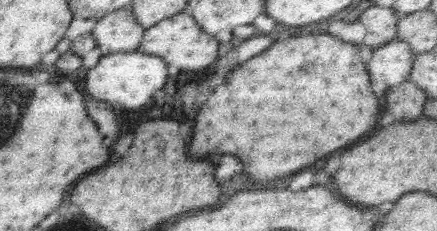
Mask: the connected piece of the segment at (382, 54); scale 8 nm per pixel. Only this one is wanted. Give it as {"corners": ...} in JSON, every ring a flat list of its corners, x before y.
{"corners":[[394,40,380,48,373,49,373,57,368,62,368,74,372,78,372,90,374,90,374,94,380,98,393,86,408,81,414,59,415,54,409,48,407,42,404,41]]}

